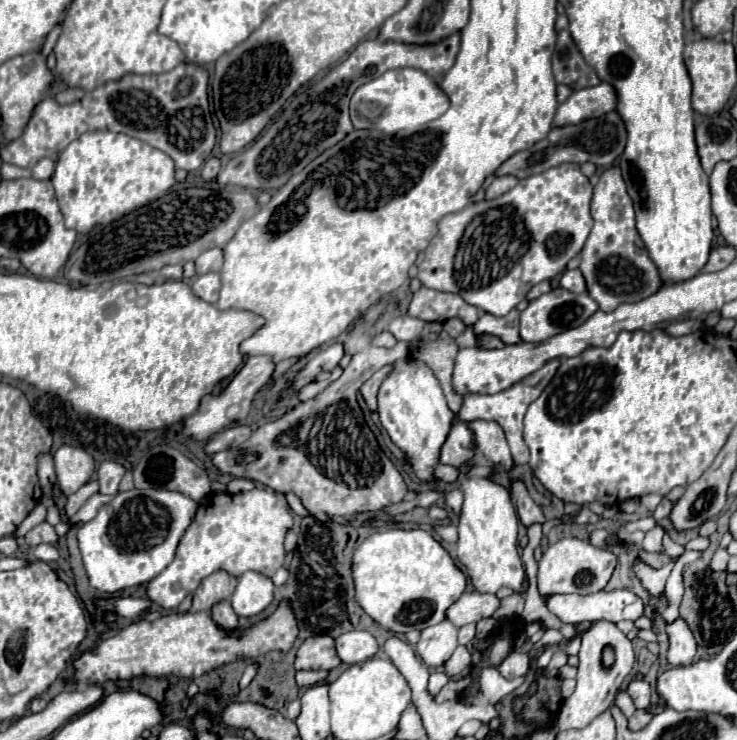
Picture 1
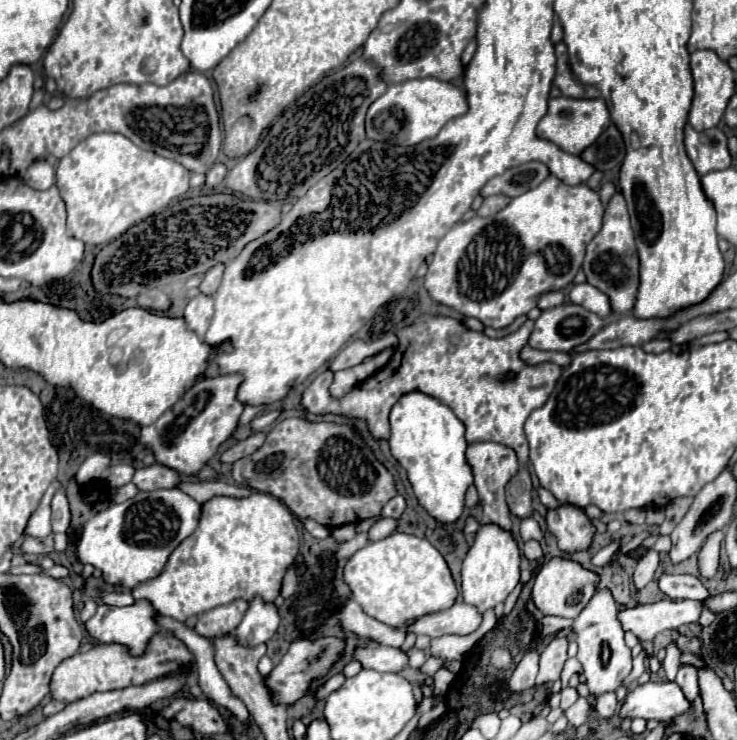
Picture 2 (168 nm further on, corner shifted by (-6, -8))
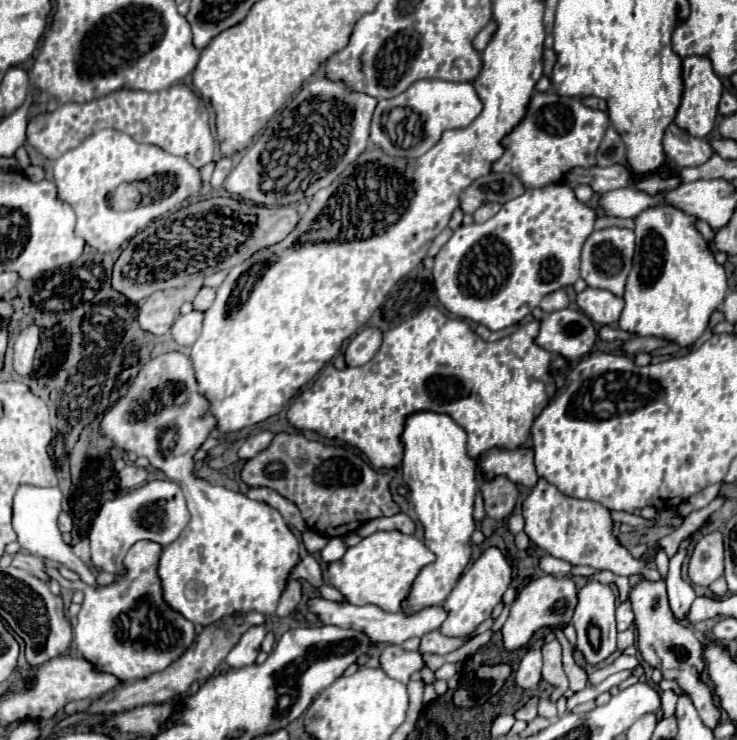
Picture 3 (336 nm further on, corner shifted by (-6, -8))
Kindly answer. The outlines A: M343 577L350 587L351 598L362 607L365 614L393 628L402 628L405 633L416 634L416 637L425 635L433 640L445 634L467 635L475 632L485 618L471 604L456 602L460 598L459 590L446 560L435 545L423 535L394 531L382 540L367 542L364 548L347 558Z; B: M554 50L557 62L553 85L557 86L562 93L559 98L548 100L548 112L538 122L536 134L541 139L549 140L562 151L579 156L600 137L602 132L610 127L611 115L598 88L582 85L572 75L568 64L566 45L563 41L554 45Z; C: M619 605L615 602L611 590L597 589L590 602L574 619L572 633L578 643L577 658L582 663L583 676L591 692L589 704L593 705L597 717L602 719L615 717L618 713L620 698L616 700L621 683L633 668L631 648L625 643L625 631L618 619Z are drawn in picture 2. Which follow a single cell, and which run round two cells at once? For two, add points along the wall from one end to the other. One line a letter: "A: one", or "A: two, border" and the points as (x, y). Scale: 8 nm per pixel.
A: two, border (455, 602), (446, 609), (422, 614), (402, 628)
B: two, border (561, 96), (577, 98), (600, 97)
C: two, border (617, 692), (612, 690), (600, 694), (594, 700), (594, 705)

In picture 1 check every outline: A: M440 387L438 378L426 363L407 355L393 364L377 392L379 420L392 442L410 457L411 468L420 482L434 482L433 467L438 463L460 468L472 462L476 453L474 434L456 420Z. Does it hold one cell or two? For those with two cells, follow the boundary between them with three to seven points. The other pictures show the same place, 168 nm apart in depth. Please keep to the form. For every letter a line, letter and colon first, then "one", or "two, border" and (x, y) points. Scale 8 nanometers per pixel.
A: two, border (455, 419), (451, 423), (447, 436), (440, 446), (439, 462)

